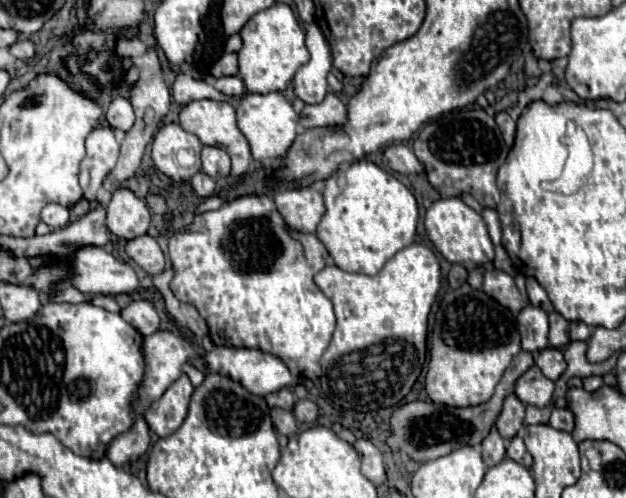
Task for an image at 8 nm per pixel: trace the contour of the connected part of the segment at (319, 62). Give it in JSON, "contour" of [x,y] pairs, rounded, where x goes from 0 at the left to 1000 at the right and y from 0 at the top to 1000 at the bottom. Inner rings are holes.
{"contour":[[[505,48],[489,56],[489,92],[495,92],[495,120],[470,149],[470,185],[489,209],[511,209],[524,189],[521,153],[530,137],[530,112]]]}

